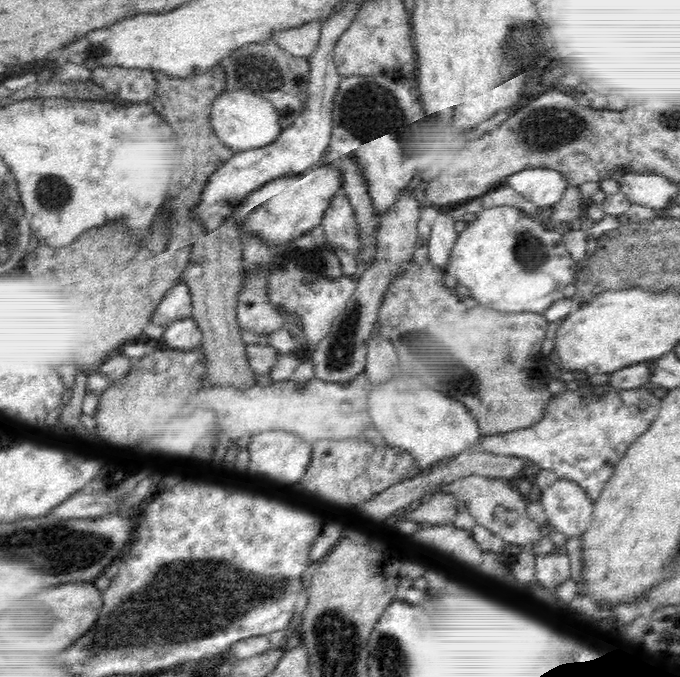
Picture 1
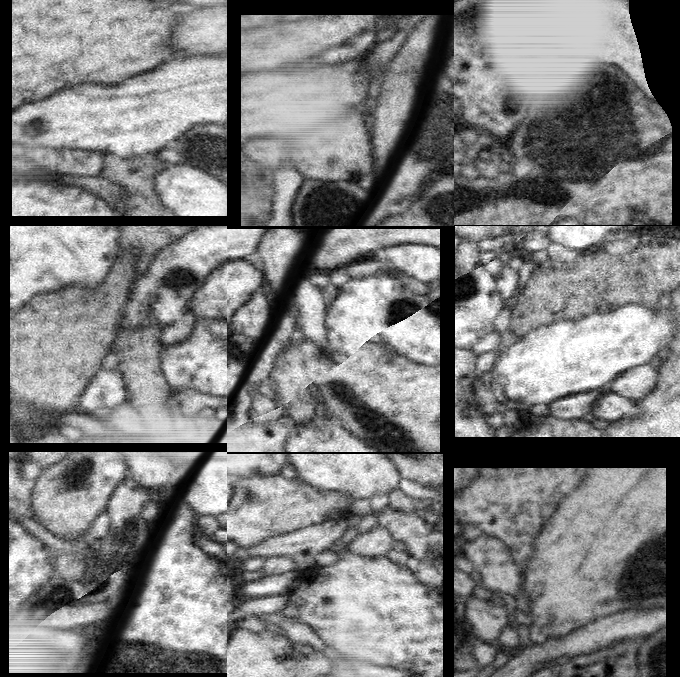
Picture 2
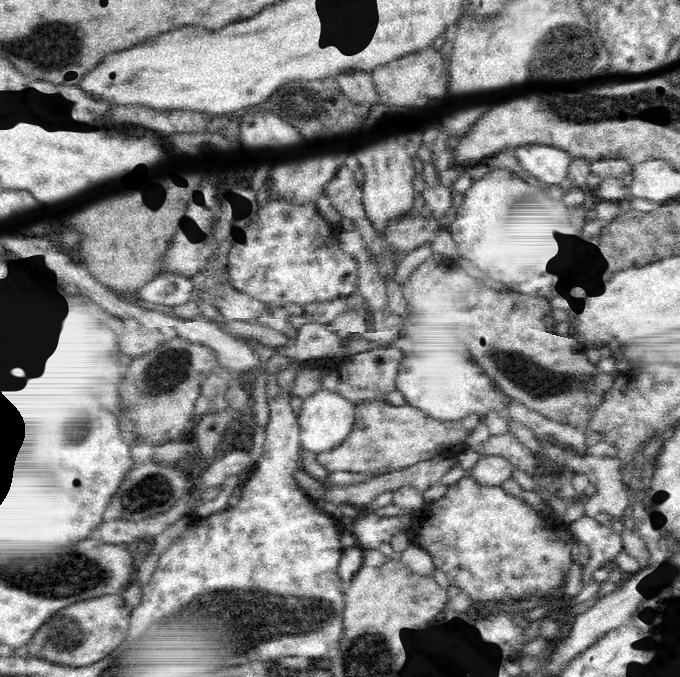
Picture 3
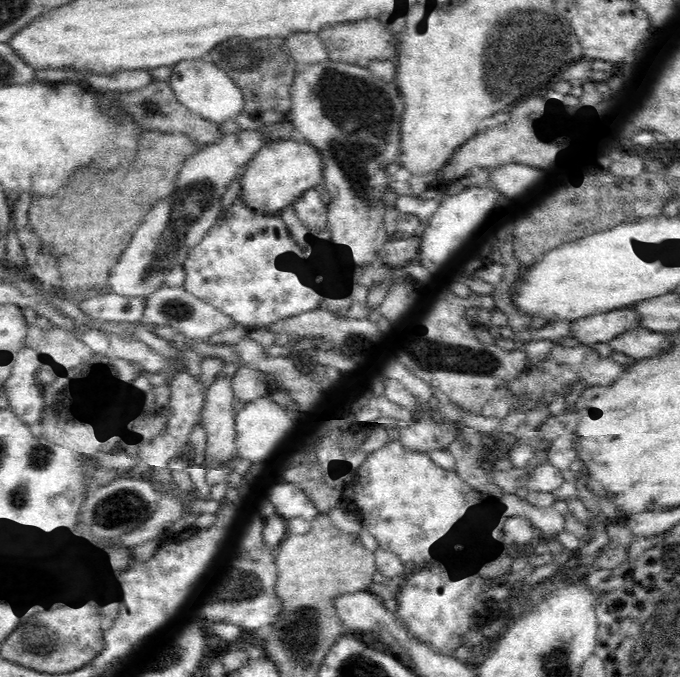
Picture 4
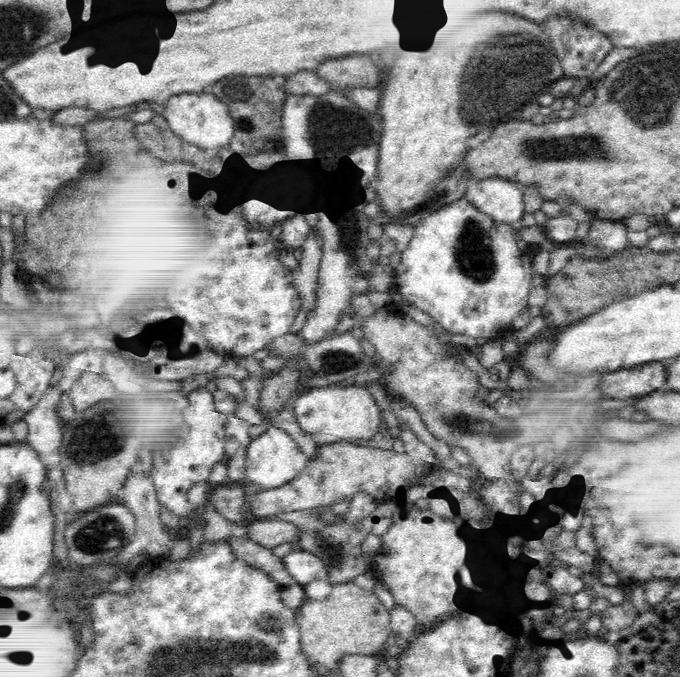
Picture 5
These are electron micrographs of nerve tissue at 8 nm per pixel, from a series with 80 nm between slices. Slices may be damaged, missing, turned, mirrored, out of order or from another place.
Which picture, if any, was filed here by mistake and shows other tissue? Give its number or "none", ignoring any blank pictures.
none

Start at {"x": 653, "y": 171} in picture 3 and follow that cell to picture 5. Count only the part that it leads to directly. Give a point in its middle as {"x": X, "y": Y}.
{"x": 614, "y": 234}

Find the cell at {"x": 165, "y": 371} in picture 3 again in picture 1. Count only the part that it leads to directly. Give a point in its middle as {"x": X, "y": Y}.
{"x": 134, "y": 411}

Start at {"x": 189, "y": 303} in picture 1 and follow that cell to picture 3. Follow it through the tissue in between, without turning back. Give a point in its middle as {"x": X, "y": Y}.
{"x": 170, "y": 289}

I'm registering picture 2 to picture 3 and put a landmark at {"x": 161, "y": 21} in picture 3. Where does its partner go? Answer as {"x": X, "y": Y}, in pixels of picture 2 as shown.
{"x": 63, "y": 74}

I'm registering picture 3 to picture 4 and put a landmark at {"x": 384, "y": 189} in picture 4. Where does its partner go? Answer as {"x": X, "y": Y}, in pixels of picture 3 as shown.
{"x": 416, "y": 163}

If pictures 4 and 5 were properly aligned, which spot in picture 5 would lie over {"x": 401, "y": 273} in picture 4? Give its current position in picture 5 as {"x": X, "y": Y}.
{"x": 379, "y": 295}

